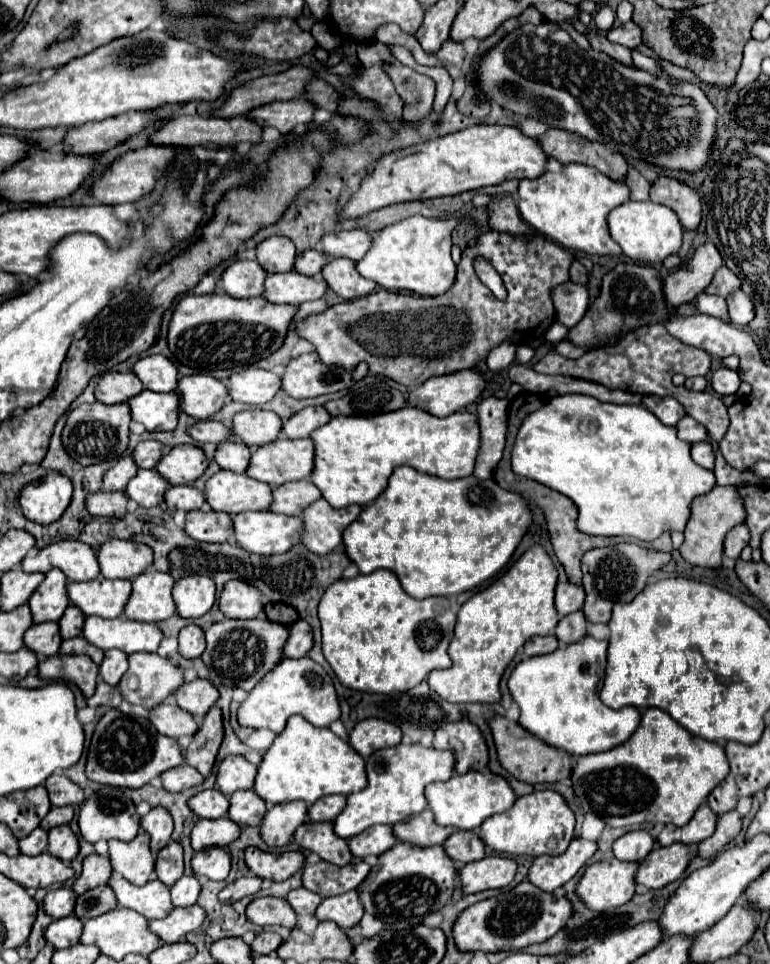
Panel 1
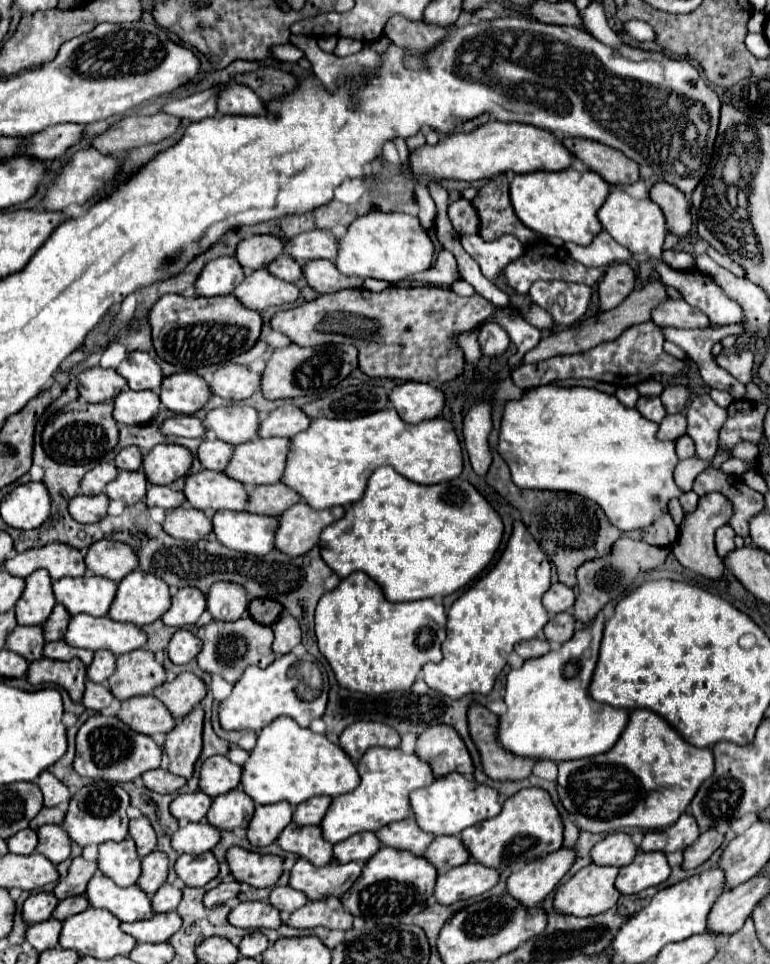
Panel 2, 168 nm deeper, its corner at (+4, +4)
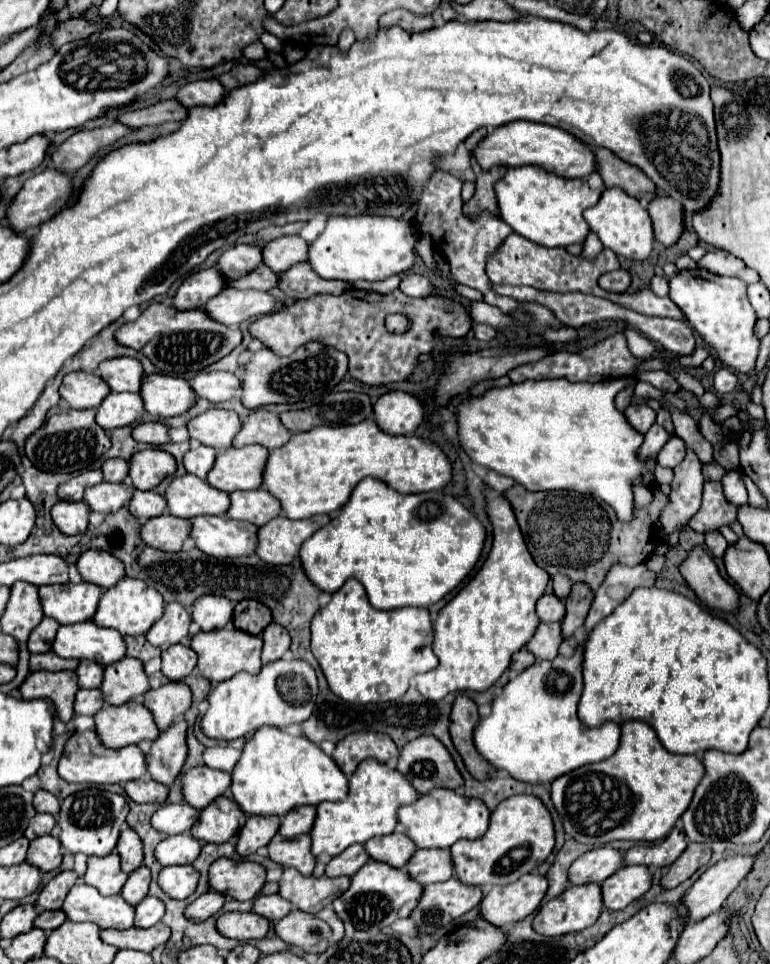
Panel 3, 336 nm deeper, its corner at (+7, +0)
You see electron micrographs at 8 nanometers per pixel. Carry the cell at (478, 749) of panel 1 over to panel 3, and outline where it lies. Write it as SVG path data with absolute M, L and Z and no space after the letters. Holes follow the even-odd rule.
M432 734L408 742L400 752L396 768L404 772L406 778L410 778L412 786L420 794L426 794L434 788L456 790L464 784L454 758L446 750L446 746Z

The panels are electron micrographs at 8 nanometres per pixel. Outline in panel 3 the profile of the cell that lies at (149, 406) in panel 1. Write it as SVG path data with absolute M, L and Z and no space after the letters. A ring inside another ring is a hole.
M110 392L104 402L96 408L96 422L104 430L136 424L144 414L144 400L132 392Z

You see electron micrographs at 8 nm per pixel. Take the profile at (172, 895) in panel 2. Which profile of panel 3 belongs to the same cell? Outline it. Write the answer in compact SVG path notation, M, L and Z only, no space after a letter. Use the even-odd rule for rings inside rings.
M146 896L138 906L136 906L136 928L150 928L156 922L164 918L166 906L160 898Z

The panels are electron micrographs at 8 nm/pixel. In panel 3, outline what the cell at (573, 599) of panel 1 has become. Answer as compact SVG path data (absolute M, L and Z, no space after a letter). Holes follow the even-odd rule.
M544 594L536 604L536 612L542 622L558 622L564 618L566 608L556 594Z

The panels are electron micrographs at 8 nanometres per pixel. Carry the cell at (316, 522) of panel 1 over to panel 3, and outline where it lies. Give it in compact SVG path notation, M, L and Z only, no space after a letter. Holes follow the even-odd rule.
M328 514L312 516L308 520L290 520L286 516L278 516L260 526L260 546L256 550L256 556L272 564L292 564L304 540L308 540L328 522Z

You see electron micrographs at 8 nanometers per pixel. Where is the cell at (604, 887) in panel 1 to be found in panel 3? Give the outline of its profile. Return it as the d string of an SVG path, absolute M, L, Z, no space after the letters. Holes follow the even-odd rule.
M590 882L582 886L570 886L538 910L532 926L544 936L578 932L598 920L602 906L600 884Z

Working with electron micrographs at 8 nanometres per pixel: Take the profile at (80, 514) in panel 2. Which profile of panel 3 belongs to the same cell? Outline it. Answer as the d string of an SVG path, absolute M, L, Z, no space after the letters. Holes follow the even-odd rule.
M60 500L52 508L52 518L64 534L82 534L90 522L90 508L86 502L64 502Z

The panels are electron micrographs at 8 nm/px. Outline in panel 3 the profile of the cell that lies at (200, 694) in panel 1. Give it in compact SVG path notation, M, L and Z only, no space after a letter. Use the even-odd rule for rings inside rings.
M168 682L144 694L144 706L152 712L156 726L164 732L168 726L184 716L192 704L192 690L184 682Z

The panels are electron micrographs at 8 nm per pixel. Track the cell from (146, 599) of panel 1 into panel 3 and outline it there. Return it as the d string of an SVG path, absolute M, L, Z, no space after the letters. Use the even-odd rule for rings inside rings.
M122 578L114 588L108 588L102 594L102 600L98 604L98 610L94 614L94 622L104 628L116 628L124 636L138 636L146 634L150 626L164 614L164 600L160 598L160 592L152 586L148 586L142 580L136 578Z

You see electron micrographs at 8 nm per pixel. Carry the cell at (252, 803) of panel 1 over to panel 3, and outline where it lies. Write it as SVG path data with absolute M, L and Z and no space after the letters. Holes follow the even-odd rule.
M220 796L200 812L200 818L192 826L190 834L202 842L222 844L236 836L244 822L246 812L240 810L236 800L232 796Z

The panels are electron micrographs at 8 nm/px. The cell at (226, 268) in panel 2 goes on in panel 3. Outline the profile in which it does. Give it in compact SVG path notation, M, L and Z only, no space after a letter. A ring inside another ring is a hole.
M206 268L198 270L192 276L188 276L182 286L178 288L174 296L174 308L202 308L210 298L220 294L226 288L226 280L216 268Z

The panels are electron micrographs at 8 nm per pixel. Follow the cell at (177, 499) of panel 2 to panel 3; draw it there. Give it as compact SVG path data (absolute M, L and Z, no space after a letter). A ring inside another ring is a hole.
M134 490L134 498L132 502L128 504L130 512L136 516L136 518L154 518L154 516L160 516L168 510L166 506L166 498L158 492L140 492L140 490Z

